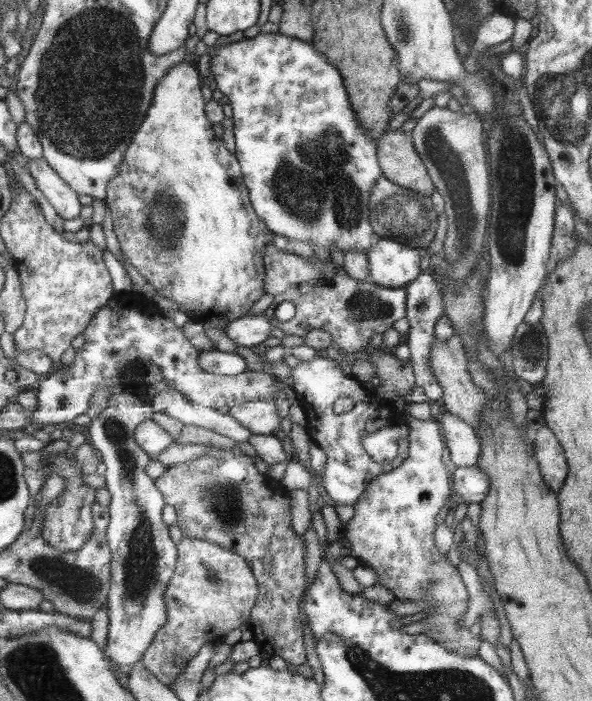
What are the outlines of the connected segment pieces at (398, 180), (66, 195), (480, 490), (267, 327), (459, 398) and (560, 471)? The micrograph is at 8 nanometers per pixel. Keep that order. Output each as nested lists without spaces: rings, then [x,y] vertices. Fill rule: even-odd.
[[[395,129],[384,132],[377,141],[380,166],[383,166],[384,176],[390,182],[423,196],[431,196],[435,192],[435,183],[411,137],[401,129]]]
[[[45,158],[31,159],[29,172],[63,219],[74,220],[82,214],[80,193]]]
[[[477,465],[471,467],[455,467],[452,474],[455,478],[455,496],[464,502],[477,502],[484,500],[490,488],[487,474],[482,472]]]
[[[246,315],[238,320],[232,320],[222,328],[228,338],[237,346],[247,346],[251,348],[256,344],[261,344],[268,337],[272,337],[272,323],[262,315]]]
[[[454,334],[446,341],[437,340],[435,338],[429,352],[429,367],[432,375],[436,377],[436,381],[438,381],[438,384],[442,387],[446,410],[470,426],[473,426],[476,430],[481,423],[481,412],[485,409],[483,406],[489,399],[489,396],[485,396],[485,393],[480,391],[480,388],[472,383],[467,353],[463,347],[461,337]]]
[[[541,427],[535,433],[535,457],[539,462],[541,473],[545,482],[552,482],[552,490],[560,492],[563,484],[567,480],[567,474],[570,472],[570,466],[567,464],[567,457],[562,450],[562,444],[556,438],[552,429]]]

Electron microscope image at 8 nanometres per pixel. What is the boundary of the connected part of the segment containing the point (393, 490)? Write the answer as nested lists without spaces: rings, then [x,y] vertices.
[[[412,418],[406,423],[411,430],[409,456],[397,469],[381,474],[367,484],[363,496],[353,506],[355,513],[345,525],[344,536],[350,541],[351,556],[356,558],[359,564],[373,570],[378,576],[376,583],[388,588],[396,599],[401,601],[423,600],[431,604],[427,608],[428,615],[421,620],[427,626],[425,632],[422,633],[452,653],[476,657],[479,654],[482,639],[459,623],[459,620],[466,614],[470,602],[467,586],[458,569],[450,564],[448,558],[445,559],[445,556],[436,548],[434,540],[434,530],[437,528],[436,516],[440,514],[442,506],[446,504],[450,496],[450,474],[442,462],[444,442],[438,432],[438,421]]]

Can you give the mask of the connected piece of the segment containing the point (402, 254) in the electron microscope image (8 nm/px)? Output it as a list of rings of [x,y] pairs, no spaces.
[[[392,239],[374,240],[367,252],[370,279],[384,288],[405,288],[419,277],[420,256],[414,248]]]

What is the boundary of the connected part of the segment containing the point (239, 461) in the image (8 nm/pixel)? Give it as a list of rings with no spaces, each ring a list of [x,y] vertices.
[[[207,445],[207,451],[196,460],[167,467],[162,477],[155,480],[155,485],[163,493],[166,504],[173,506],[177,512],[177,526],[185,537],[218,543],[224,548],[242,555],[255,573],[259,583],[259,600],[247,620],[252,631],[253,641],[261,652],[269,657],[280,656],[286,662],[306,666],[306,650],[300,626],[300,596],[306,586],[304,578],[304,548],[302,538],[292,530],[290,516],[290,496],[285,484],[270,480],[270,476],[254,468],[253,458],[244,456],[238,447],[218,449]]]

